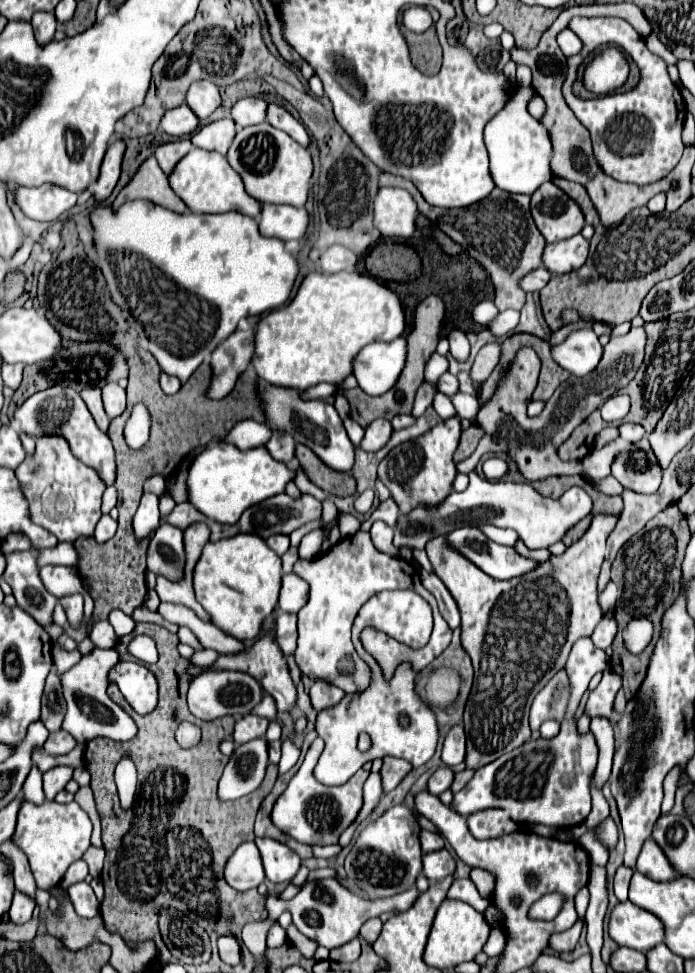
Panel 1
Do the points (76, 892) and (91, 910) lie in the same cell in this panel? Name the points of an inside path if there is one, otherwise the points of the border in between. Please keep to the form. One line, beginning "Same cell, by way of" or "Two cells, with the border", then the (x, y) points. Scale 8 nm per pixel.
Same cell, by way of (80, 902)

